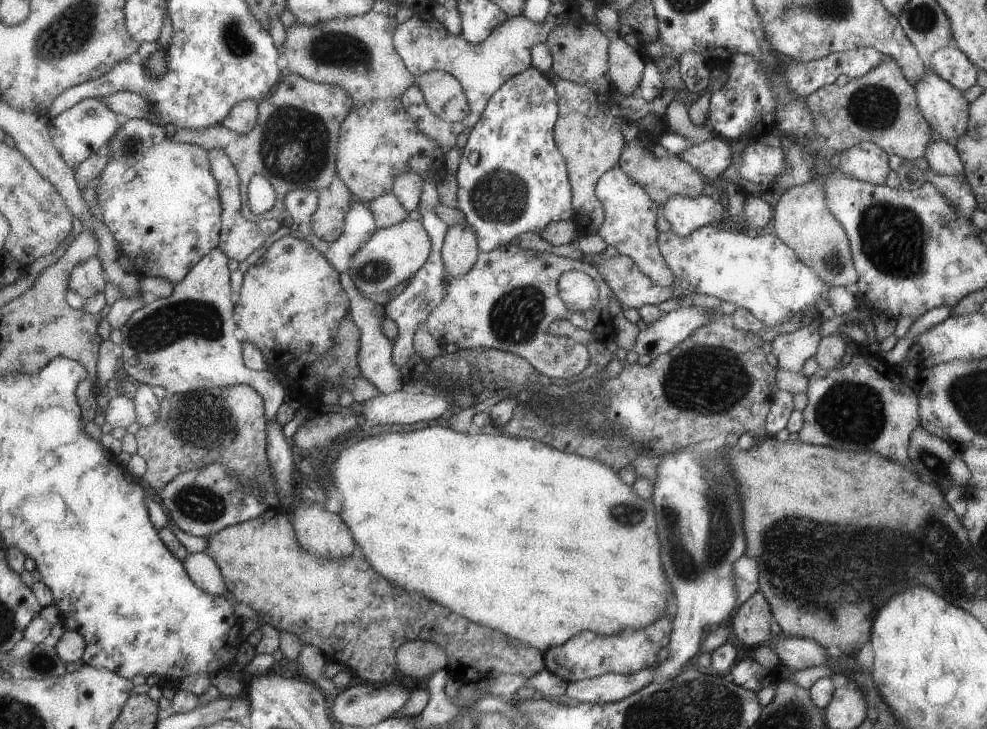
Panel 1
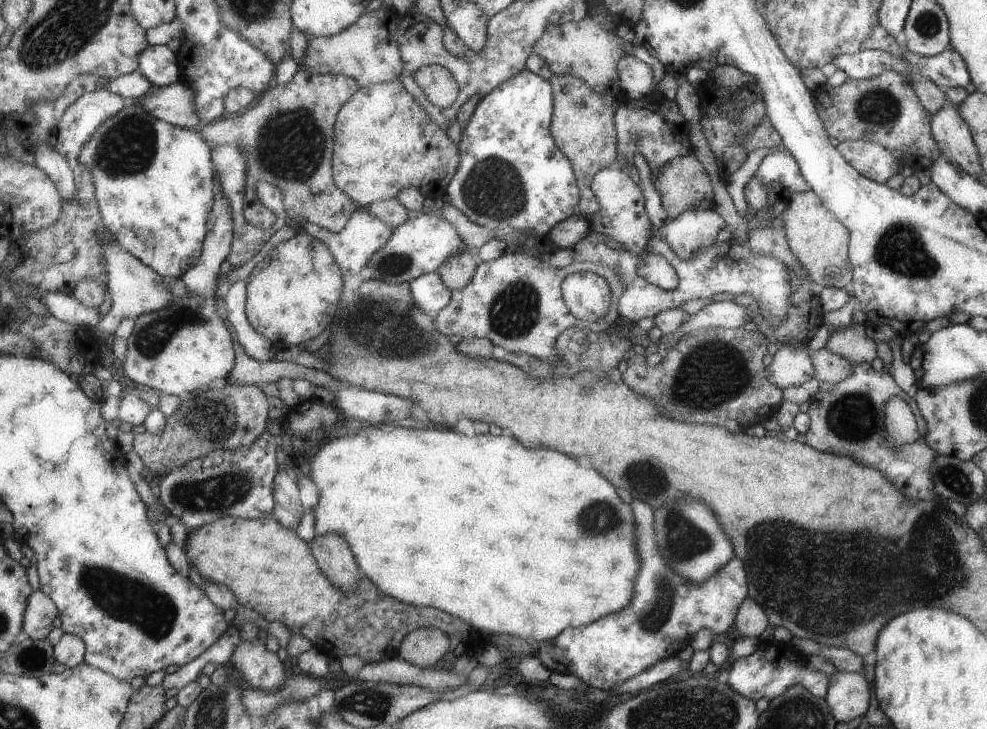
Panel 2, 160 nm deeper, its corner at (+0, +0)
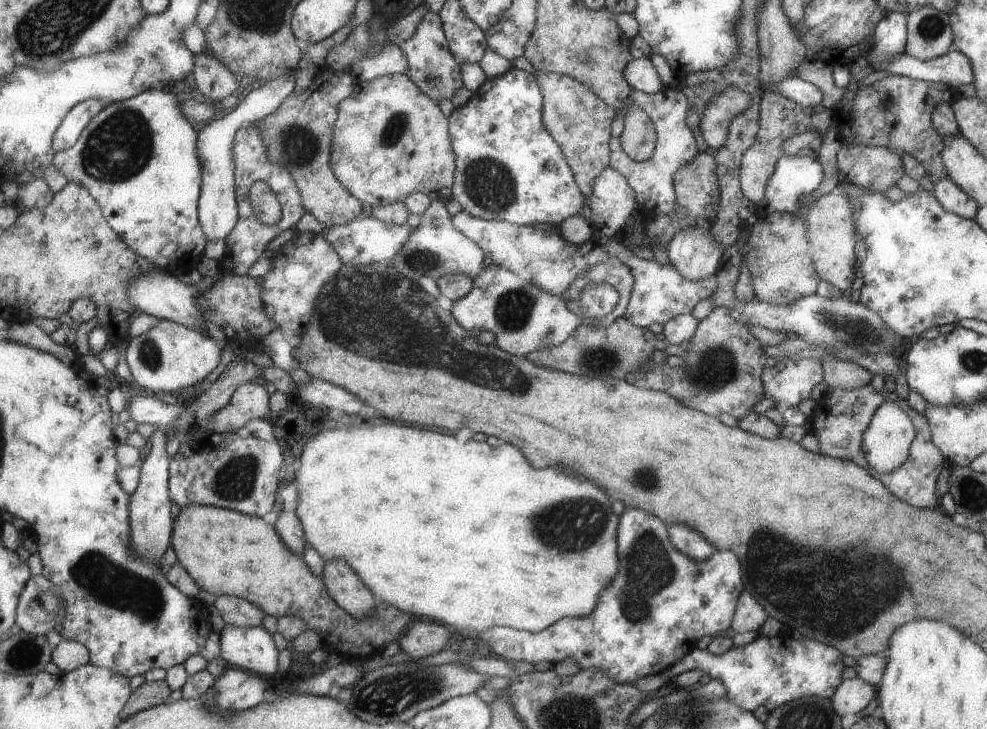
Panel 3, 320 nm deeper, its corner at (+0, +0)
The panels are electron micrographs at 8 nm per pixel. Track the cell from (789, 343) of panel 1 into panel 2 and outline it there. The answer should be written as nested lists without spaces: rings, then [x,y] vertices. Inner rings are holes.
[[[806,342],[779,345],[772,362],[765,368],[766,379],[783,390],[814,378],[814,368],[806,352]]]

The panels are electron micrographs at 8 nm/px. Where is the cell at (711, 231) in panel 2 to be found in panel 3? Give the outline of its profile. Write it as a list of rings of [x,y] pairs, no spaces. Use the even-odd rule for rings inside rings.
[[[693,226],[678,231],[666,246],[672,267],[685,280],[698,281],[715,274],[721,256],[710,228]]]

